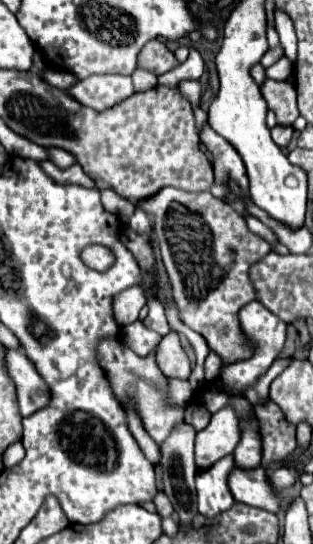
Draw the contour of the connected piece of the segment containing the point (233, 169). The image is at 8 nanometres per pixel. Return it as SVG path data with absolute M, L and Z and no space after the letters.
M204 126L202 142L214 158L216 182L228 184L228 178L232 178L238 182L242 190L248 190L248 176L244 170L244 162L240 154L236 154L236 148L232 148L232 144L226 142L220 134L216 134L210 126Z

